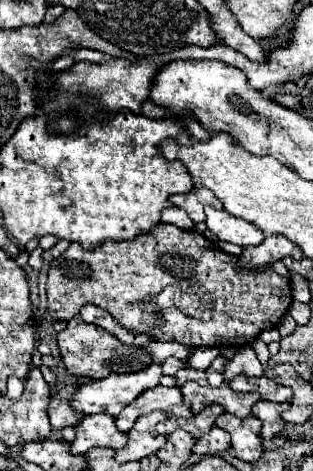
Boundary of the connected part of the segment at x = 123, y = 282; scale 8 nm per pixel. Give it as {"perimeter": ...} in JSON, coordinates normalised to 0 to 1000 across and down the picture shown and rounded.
{"perimeter":[[[502,476],[495,488],[470,493],[470,497],[450,497],[438,501],[431,510],[399,510],[399,514],[329,514],[323,522],[297,527],[297,531],[272,531],[259,518],[233,514],[220,518],[220,527],[188,544],[176,548],[163,561],[157,561],[157,594],[150,594],[150,658],[163,662],[163,675],[169,679],[227,679],[233,671],[252,667],[259,650],[265,645],[304,645],[329,658],[342,658],[380,688],[393,688],[406,701],[425,701],[425,705],[463,705],[476,713],[489,713],[495,722],[508,726],[534,726],[534,722],[565,722],[565,726],[591,726],[604,739],[636,739],[636,735],[681,735],[681,739],[706,739],[706,735],[751,735],[751,739],[783,739],[796,735],[840,701],[859,701],[859,696],[885,696],[891,679],[917,667],[936,633],[930,633],[930,599],[923,590],[885,582],[872,569],[853,569],[827,582],[808,582],[796,573],[776,573],[764,569],[757,561],[757,544],[744,539],[725,539],[712,535],[706,527],[693,527],[687,514],[668,514],[649,497],[623,493],[623,488],[578,488],[565,480],[546,480],[546,476]]]}

